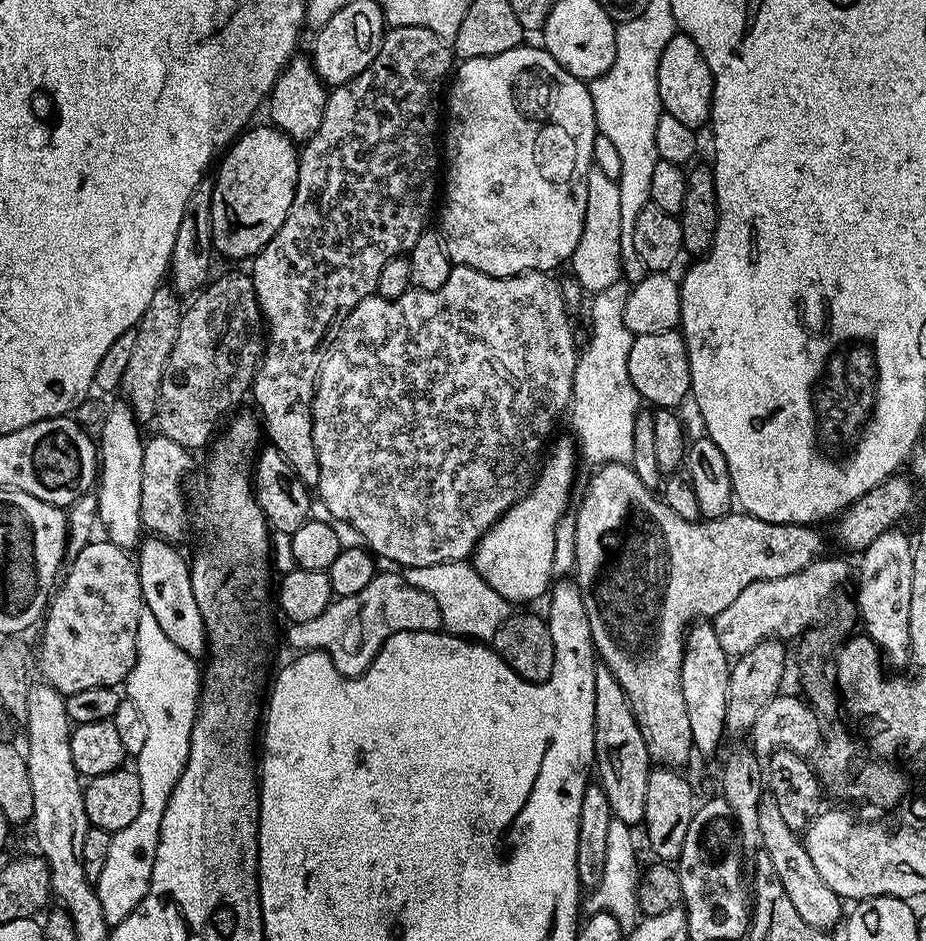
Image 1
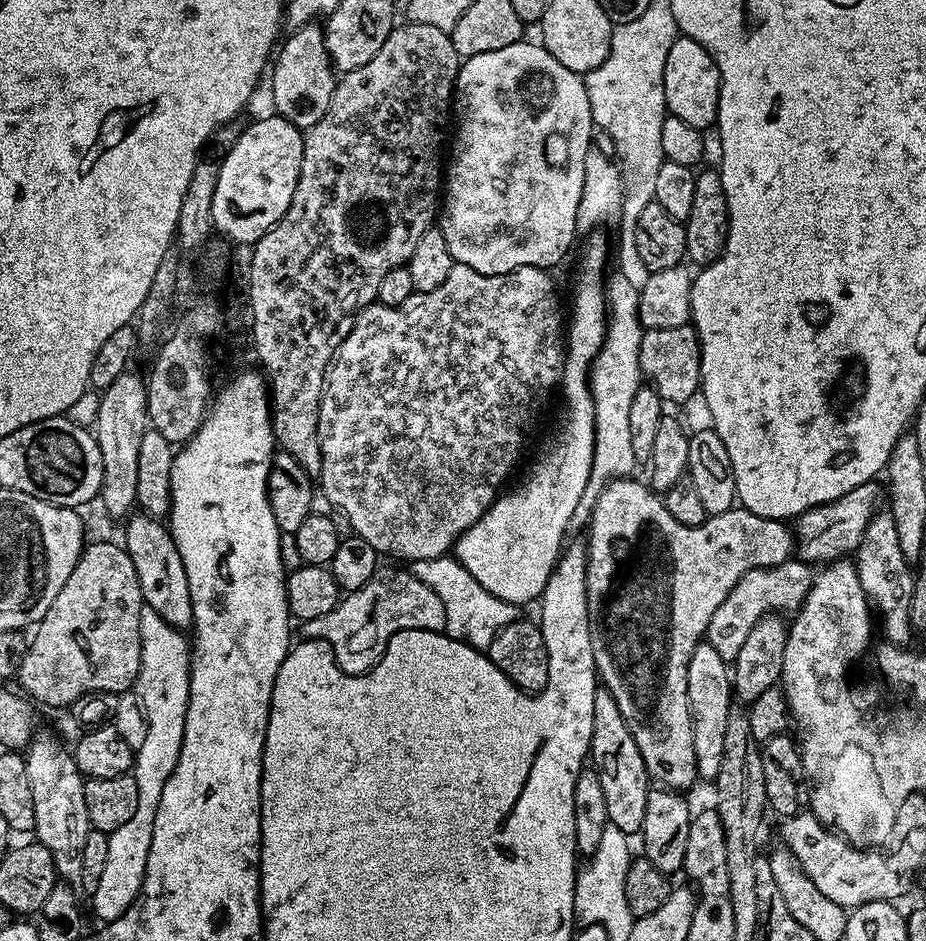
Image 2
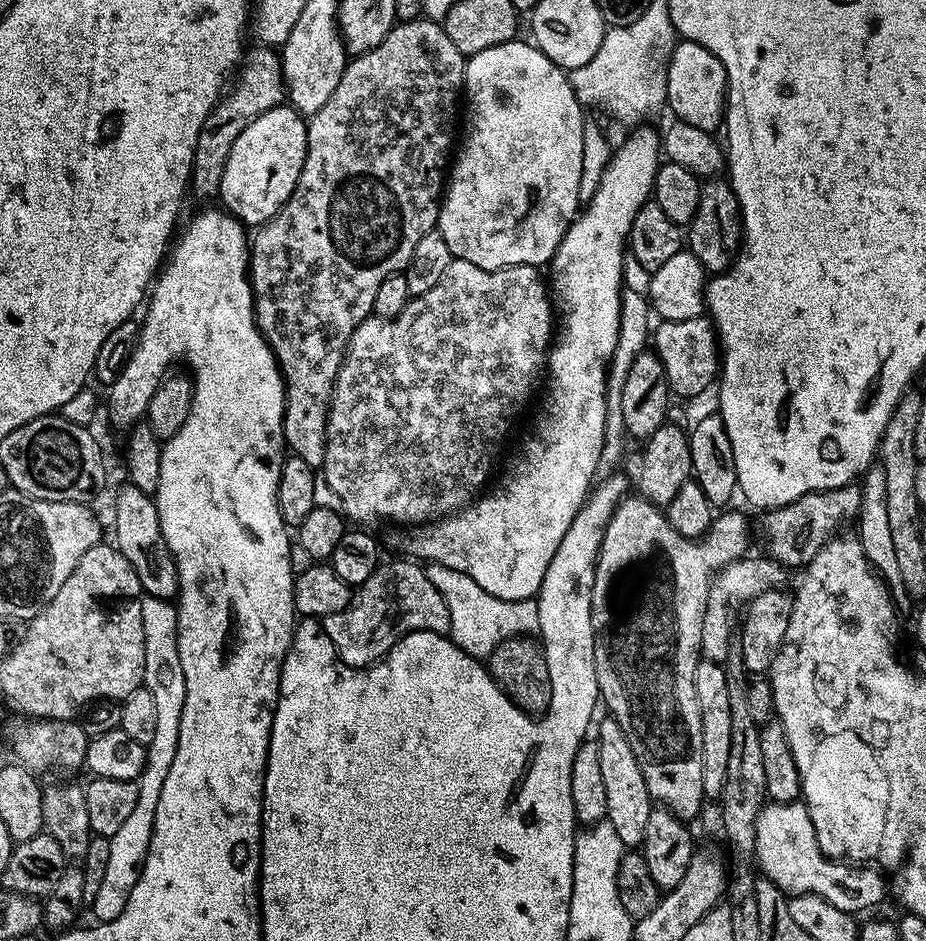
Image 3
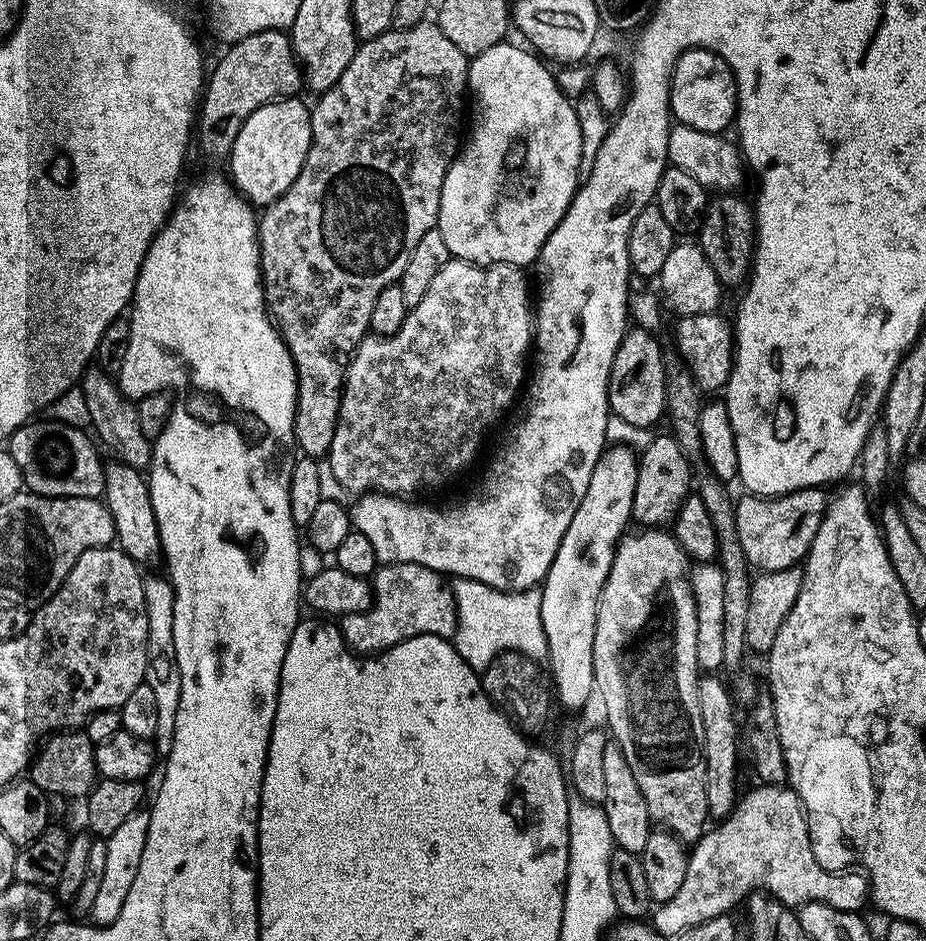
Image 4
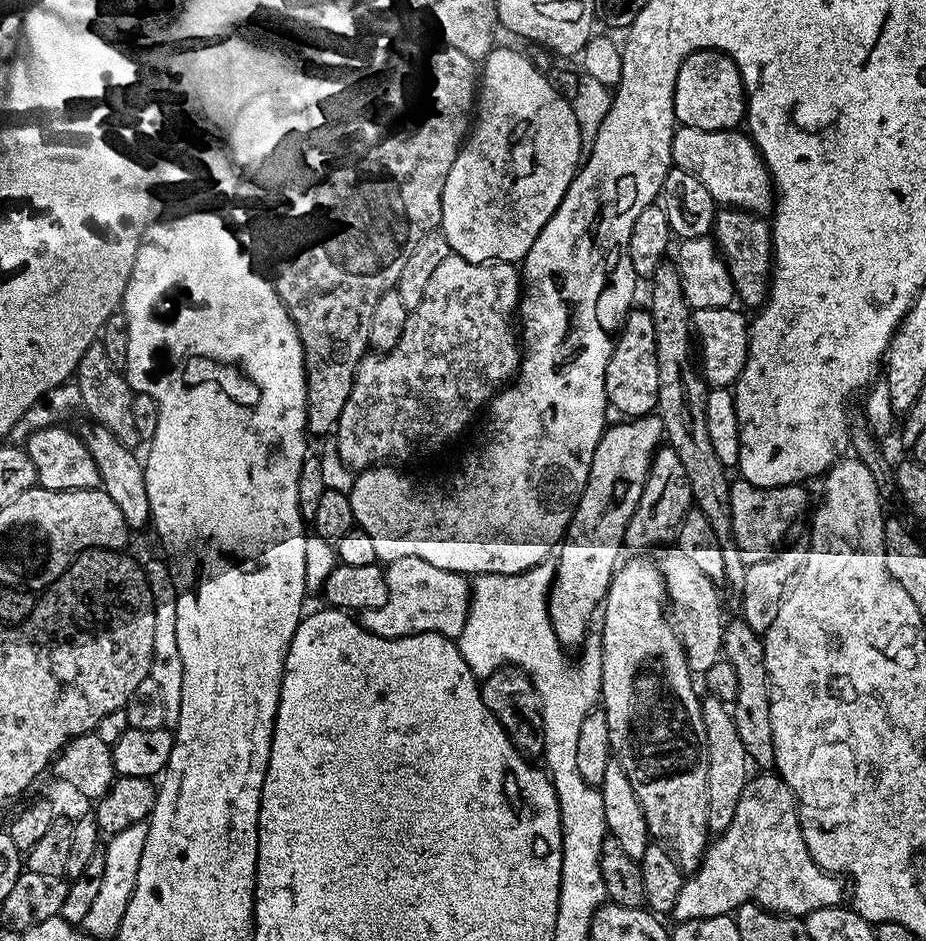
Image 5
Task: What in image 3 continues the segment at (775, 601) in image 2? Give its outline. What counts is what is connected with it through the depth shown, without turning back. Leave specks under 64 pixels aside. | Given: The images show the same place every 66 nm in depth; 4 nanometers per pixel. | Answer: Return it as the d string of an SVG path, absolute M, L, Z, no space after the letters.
M745 554L729 564L713 579L712 589L706 602L706 614L702 618L702 646L700 651L703 659L723 664L730 654L730 646L734 642L734 624L732 628L732 611L742 602L749 602L756 596L771 588L781 587L785 582L786 569L778 560L767 554L752 556Z

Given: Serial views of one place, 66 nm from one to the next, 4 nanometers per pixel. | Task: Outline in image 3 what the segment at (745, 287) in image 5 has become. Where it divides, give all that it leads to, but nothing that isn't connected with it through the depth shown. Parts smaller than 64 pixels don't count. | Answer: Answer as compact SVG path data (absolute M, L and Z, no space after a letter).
M724 178L705 179L700 186L698 210L694 210L694 218L686 226L687 251L702 262L705 273L719 274L732 267L741 243L740 203L731 184Z

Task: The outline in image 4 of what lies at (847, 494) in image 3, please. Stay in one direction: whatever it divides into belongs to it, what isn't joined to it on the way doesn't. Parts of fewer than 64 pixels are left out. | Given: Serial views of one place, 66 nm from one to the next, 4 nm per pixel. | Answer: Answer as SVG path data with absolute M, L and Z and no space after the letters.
M823 487L803 488L784 496L744 494L741 500L739 497L734 504L738 530L736 540L742 546L749 565L760 572L797 567L807 557L814 534L818 534L829 499L829 493Z

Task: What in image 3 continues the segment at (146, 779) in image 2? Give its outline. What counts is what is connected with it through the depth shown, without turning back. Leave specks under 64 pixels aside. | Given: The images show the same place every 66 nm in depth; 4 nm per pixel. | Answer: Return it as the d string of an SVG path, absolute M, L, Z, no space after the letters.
M145 595L142 599L142 634L146 642L146 687L150 698L156 703L154 734L146 742L144 768L136 779L138 802L134 811L126 818L126 823L118 829L118 834L110 837L110 859L102 886L90 905L100 922L118 918L130 898L130 890L142 874L146 854L150 850L150 838L154 826L154 814L158 810L158 798L162 794L162 782L170 774L170 762L178 750L178 730L180 729L180 704L186 702L186 678L182 674L182 658L178 658L178 630L180 620L178 608L172 600Z

